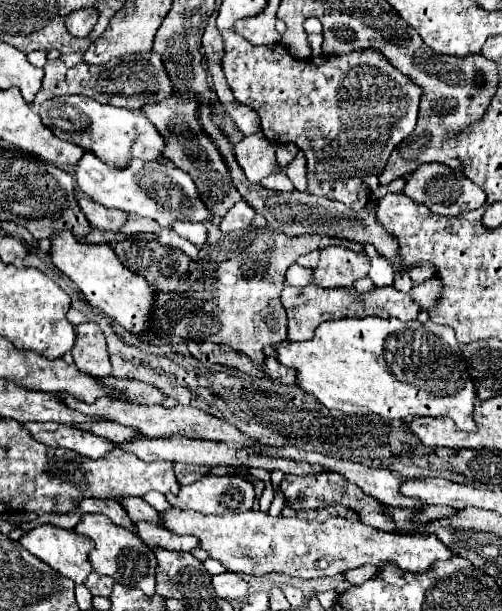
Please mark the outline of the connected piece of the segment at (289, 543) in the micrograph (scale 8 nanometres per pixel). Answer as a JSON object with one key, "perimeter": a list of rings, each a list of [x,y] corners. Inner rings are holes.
{"perimeter":[[[169,508],[159,514],[157,524],[179,536],[197,536],[199,548],[203,548],[209,558],[219,560],[225,570],[251,576],[281,572],[297,578],[325,578],[365,564],[395,564],[401,570],[423,574],[431,570],[435,562],[455,556],[435,534],[391,534],[345,518],[329,518],[319,524],[301,518],[273,518],[259,510],[235,516],[205,516],[193,510]]]}

